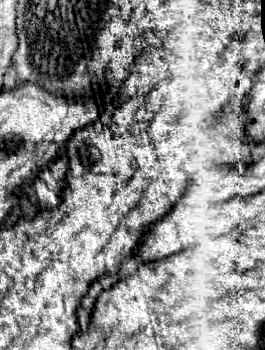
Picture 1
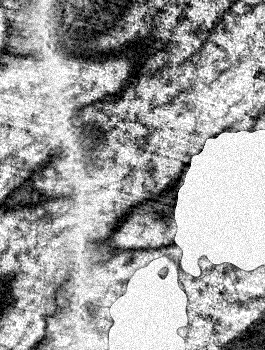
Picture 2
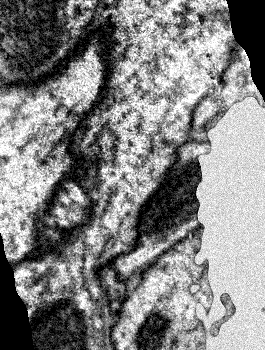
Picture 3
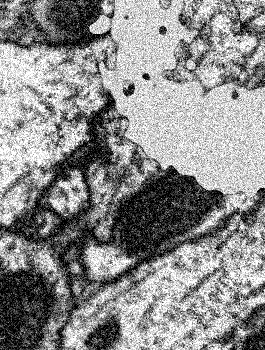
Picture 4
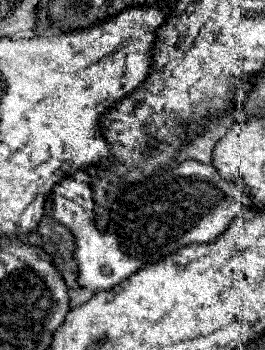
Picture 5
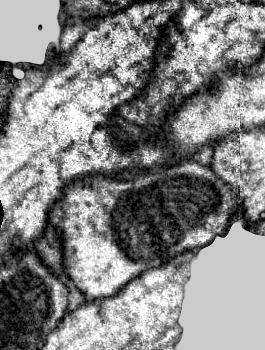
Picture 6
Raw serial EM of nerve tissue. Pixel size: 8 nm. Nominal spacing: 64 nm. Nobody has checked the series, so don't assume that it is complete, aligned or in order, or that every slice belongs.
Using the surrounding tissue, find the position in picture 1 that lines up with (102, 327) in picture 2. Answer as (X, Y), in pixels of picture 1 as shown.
(134, 345)

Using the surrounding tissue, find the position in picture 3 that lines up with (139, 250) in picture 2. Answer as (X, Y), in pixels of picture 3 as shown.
(177, 245)

